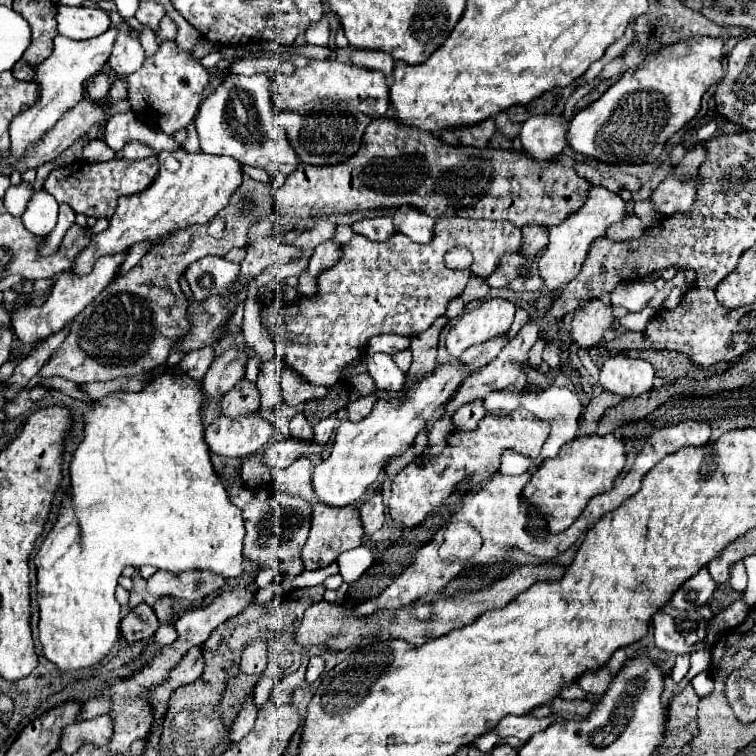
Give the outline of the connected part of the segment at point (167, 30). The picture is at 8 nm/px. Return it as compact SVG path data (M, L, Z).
M164 17L160 21L160 33L158 33L160 39L174 39L176 37L176 25L170 17Z

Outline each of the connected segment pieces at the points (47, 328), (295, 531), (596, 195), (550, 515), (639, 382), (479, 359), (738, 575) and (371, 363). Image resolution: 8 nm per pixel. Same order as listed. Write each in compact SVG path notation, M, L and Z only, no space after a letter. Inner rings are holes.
M120 251L116 255L106 255L96 259L90 275L76 275L74 271L62 271L62 275L54 277L54 287L48 295L48 299L44 301L42 307L30 305L30 307L20 307L16 309L14 302L19 294L13 289L3 292L3 303L6 305L8 311L11 311L11 324L18 335L18 339L22 339L24 343L38 343L42 339L46 339L48 335L60 331L62 327L66 327L106 285L110 285L114 281L114 277L120 271L120 265L124 263L128 251Z
M246 483L230 485L228 497L236 507L242 509L244 515L244 557L262 567L280 571L282 579L298 577L304 571L300 551L308 539L312 523L312 505L298 495L278 491L274 483L262 483L258 487L250 487Z
M590 187L584 205L578 211L574 211L572 215L568 215L560 225L554 225L548 229L550 243L538 261L538 271L540 271L540 277L544 279L546 289L548 291L562 289L568 283L568 279L574 279L574 275L578 275L578 271L588 255L592 241L596 237L604 235L606 229L612 223L618 223L618 219L622 219L624 215L626 215L626 201L620 195L616 195L604 187Z
M614 433L608 435L586 435L576 437L554 459L546 459L532 479L526 483L522 495L532 503L548 521L550 533L560 533L574 523L574 519L584 511L590 497L608 491L614 479L620 475L626 463L626 447Z
M614 355L608 357L600 369L600 383L604 389L612 393L620 393L624 397L640 395L652 389L656 371L652 363L640 357L628 355Z
M508 333L504 335L498 335L494 339L488 339L486 343L480 343L480 345L474 345L470 349L466 349L458 361L462 361L464 365L470 365L472 369L480 369L484 367L494 355L498 355L498 351L508 343Z
M738 561L732 569L732 575L730 575L730 585L734 591L744 591L746 589L746 571L744 571L744 565Z
M374 353L368 357L368 373L374 377L374 383L378 389L396 391L398 387L402 387L404 373L386 353Z

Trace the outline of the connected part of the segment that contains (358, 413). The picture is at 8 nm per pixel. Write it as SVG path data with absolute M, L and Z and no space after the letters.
M368 395L368 397L360 397L352 403L348 403L346 407L346 413L348 413L348 419L350 421L358 421L358 419L364 419L366 413L372 411L372 403L374 403L374 397Z

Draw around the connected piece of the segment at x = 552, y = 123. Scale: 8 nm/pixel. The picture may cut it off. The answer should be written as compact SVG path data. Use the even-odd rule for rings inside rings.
M534 115L530 117L522 131L520 141L524 145L524 151L538 159L540 163L546 163L562 153L562 149L568 145L566 131L570 121L564 119L564 115Z

